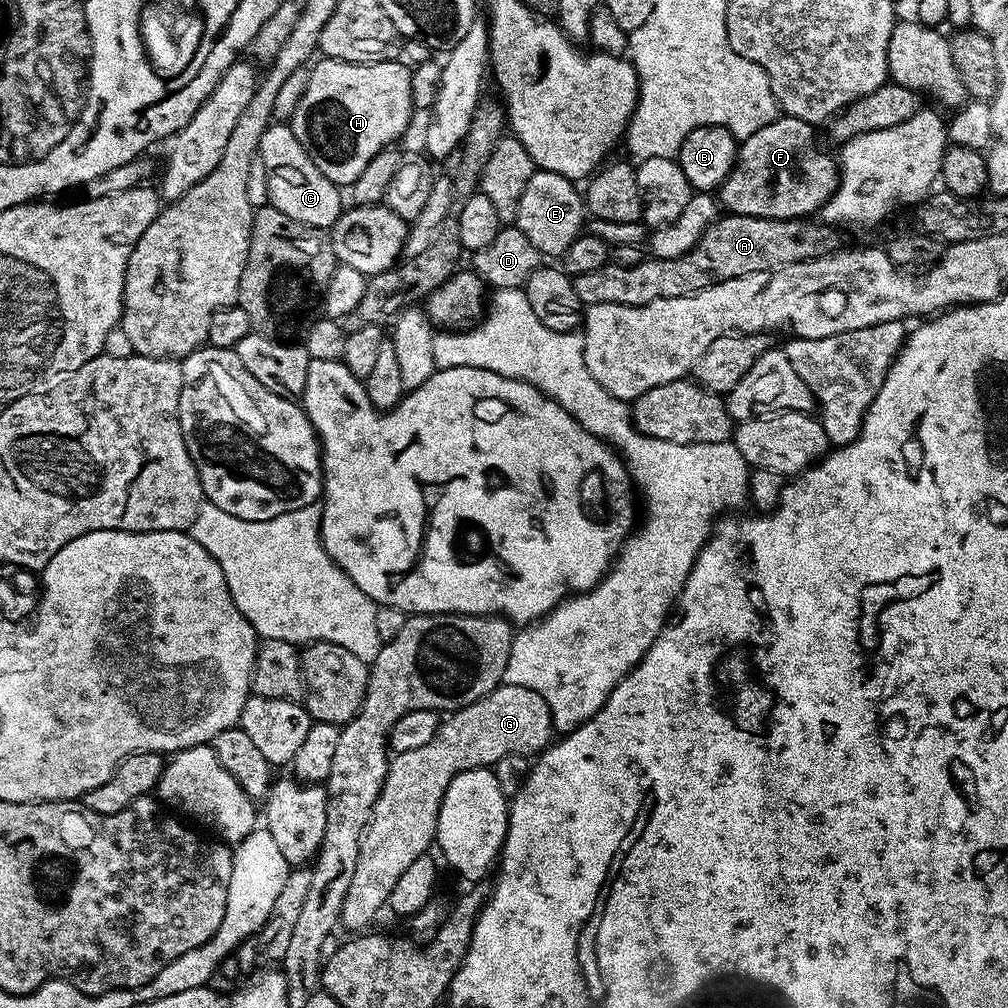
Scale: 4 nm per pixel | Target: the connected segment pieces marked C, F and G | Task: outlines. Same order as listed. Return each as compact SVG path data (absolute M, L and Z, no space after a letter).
M284 122L269 124L266 134L262 134L262 142L258 155L262 158L262 166L266 166L266 182L268 183L268 204L282 210L286 218L294 218L294 222L302 222L306 226L314 226L325 230L331 229L340 217L341 189L306 154L302 142Z
M777 115L762 130L754 130L737 147L736 161L730 174L718 189L718 204L725 213L733 216L753 216L771 220L800 220L808 218L811 212L819 213L824 203L836 193L840 184L840 166L835 155L832 156L816 141L817 129L802 118Z
M501 683L490 694L478 698L478 702L451 713L426 746L395 753L378 802L374 802L372 817L364 827L358 866L350 890L346 890L346 902L342 902L340 924L356 928L352 930L367 929L376 911L387 905L398 878L415 859L429 851L428 847L433 847L442 798L456 775L475 768L492 768L507 756L528 758L539 754L553 736L552 715L546 700L534 694L534 690L526 690L526 686Z

